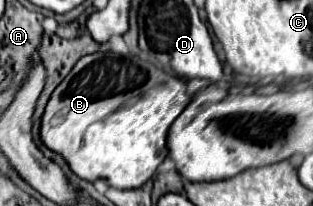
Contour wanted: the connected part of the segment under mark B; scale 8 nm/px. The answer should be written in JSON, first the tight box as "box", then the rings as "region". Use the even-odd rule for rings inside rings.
{"box":[41,51,191,189],"region":[[[97,51],[81,57],[69,77],[65,77],[53,91],[43,113],[41,139],[51,151],[65,157],[77,177],[85,181],[105,179],[115,189],[139,189],[155,175],[157,167],[169,155],[169,127],[189,105],[189,101],[191,95],[187,93],[187,85],[179,77],[167,75],[163,69],[157,69],[153,63],[135,55]]]}

